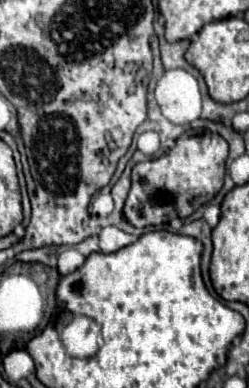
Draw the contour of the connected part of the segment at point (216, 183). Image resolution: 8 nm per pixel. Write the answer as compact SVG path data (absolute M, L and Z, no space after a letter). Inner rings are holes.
M188 129L176 139L176 145L166 155L138 163L132 169L132 189L122 209L124 219L134 227L156 227L166 223L166 217L172 215L186 219L200 205L212 201L222 189L226 159L228 143L224 137L208 129Z

